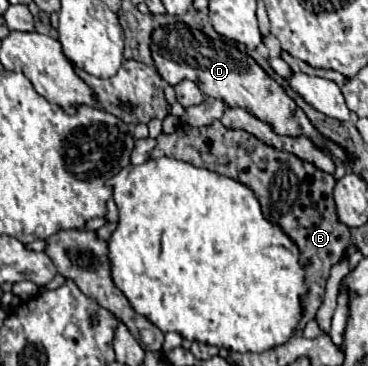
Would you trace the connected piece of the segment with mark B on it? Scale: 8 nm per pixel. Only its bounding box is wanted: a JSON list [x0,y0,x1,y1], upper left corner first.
[152,121,352,331]

